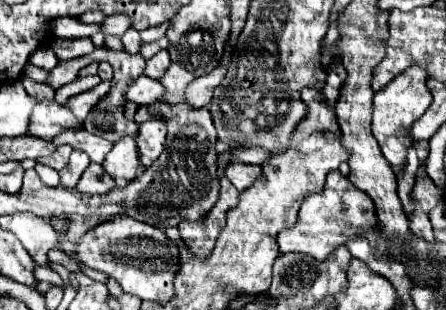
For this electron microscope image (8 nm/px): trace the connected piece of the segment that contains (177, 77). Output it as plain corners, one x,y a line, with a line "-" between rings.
172,62
172,64
170,64
170,70
166,70
166,74
160,78
160,82
164,84
166,92
172,94
172,100
184,102
186,86
188,86
194,78
196,78
196,76
194,76
192,72
188,72
182,64

